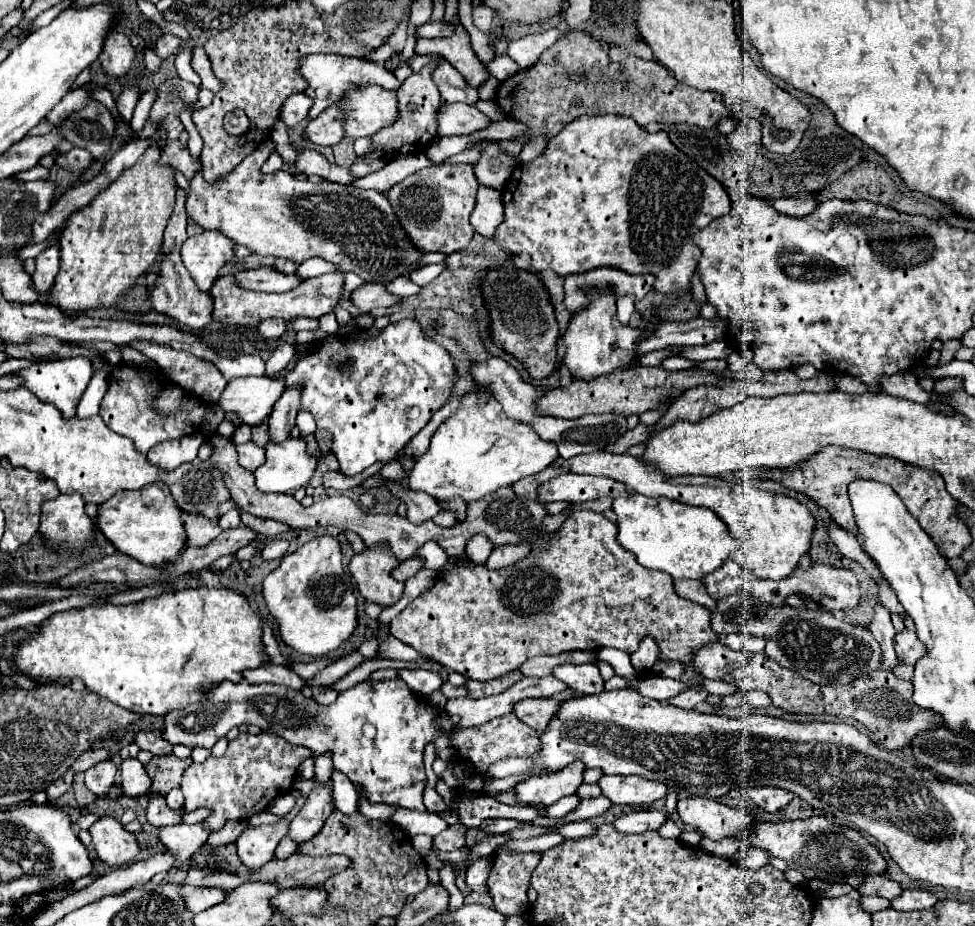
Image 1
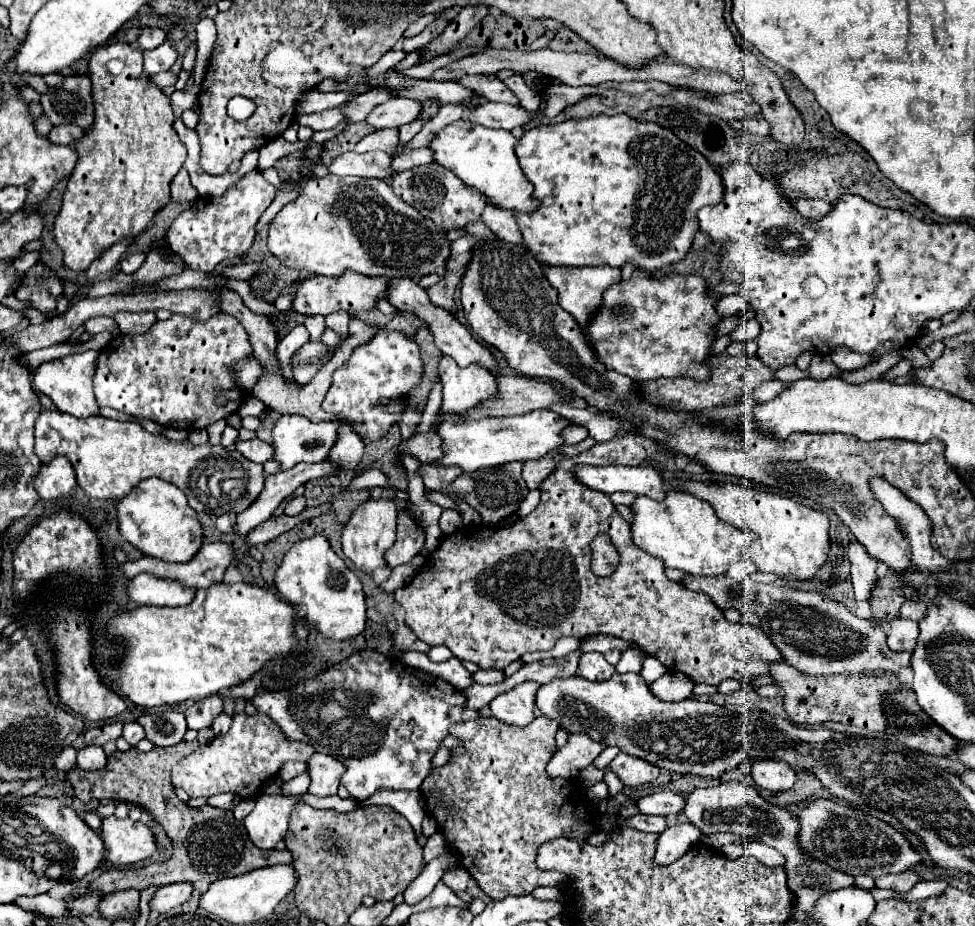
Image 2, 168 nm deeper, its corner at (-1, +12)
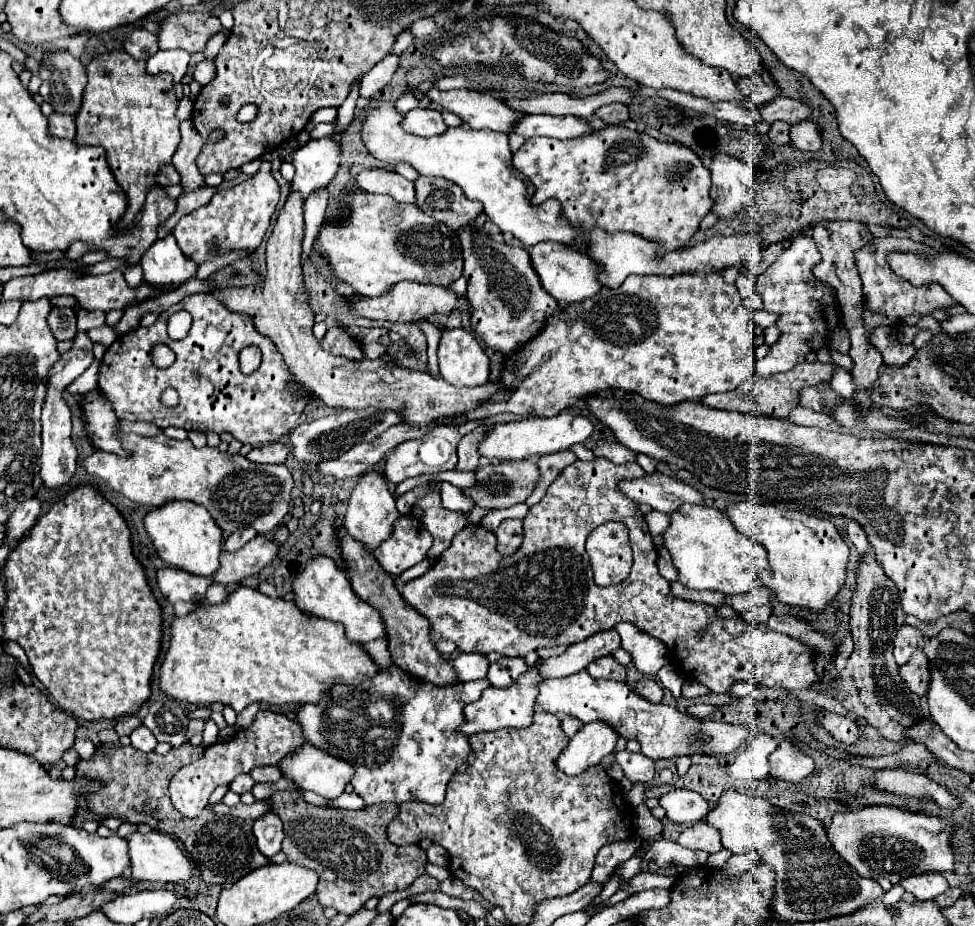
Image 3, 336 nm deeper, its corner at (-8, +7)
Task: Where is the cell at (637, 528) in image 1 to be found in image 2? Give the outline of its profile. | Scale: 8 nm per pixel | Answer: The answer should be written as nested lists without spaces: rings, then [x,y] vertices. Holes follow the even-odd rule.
[[[667,492],[663,502],[647,496],[637,496],[631,506],[635,520],[631,524],[635,544],[647,554],[663,560],[667,568],[683,570],[691,576],[719,576],[725,574],[735,562],[749,558],[749,546],[755,534],[749,530],[733,528],[717,518],[715,510],[689,492]]]

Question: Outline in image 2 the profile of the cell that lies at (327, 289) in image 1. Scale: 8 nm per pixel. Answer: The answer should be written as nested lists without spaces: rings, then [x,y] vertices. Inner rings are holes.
[[[345,272],[341,278],[329,278],[329,276],[315,276],[303,282],[295,282],[293,286],[287,286],[283,292],[295,290],[295,302],[293,308],[299,314],[333,314],[339,310],[345,312],[361,312],[361,310],[373,310],[379,298],[387,298],[387,288],[389,280],[385,278],[371,278],[371,276],[361,276],[357,272]]]

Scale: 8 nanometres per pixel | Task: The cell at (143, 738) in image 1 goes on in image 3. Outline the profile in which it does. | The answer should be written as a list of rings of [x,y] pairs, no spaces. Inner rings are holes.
[[[156,701],[150,705],[148,715],[144,717],[144,725],[154,733],[154,737],[170,743],[172,747],[180,747],[188,741],[188,721],[188,715],[176,701]]]

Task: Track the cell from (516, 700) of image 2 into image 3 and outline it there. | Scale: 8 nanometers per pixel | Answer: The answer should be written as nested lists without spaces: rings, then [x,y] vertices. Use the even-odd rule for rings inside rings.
[[[530,667],[512,687],[504,687],[504,689],[488,687],[488,689],[484,689],[482,697],[476,703],[466,705],[466,709],[464,709],[466,723],[460,727],[460,731],[464,731],[464,735],[472,735],[472,733],[480,733],[480,731],[530,727],[534,721],[534,701],[536,701],[540,681],[542,681],[542,677],[538,675],[538,671],[534,667]]]

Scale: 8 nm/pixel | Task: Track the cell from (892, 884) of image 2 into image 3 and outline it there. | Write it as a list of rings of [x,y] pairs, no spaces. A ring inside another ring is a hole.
[[[924,873],[924,875],[916,875],[916,877],[908,877],[908,879],[900,881],[900,887],[910,891],[916,899],[924,901],[924,899],[938,897],[950,885],[948,885],[948,881],[940,873]]]

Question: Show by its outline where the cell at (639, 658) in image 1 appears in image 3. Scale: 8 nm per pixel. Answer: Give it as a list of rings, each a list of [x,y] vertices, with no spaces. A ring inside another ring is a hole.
[[[614,629],[608,633],[596,633],[594,637],[588,637],[586,641],[570,645],[564,655],[542,661],[538,665],[538,671],[542,679],[568,677],[586,669],[590,661],[610,655],[618,647],[620,647],[620,635]]]

